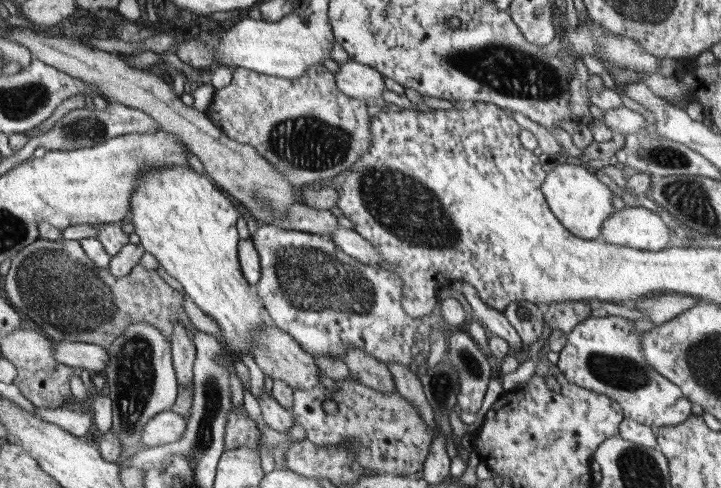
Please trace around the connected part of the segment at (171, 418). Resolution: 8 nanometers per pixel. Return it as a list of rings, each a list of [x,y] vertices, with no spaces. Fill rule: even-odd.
[[[167,410],[147,422],[147,426],[143,428],[141,440],[143,440],[145,448],[163,446],[163,444],[171,444],[171,442],[181,440],[185,432],[187,432],[187,420],[181,414]]]

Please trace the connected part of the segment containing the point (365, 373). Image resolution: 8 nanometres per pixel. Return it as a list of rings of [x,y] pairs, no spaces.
[[[349,344],[349,348],[345,350],[345,354],[339,360],[347,366],[353,382],[373,388],[375,392],[397,392],[395,380],[389,374],[387,366],[377,362],[375,358],[363,354],[363,350],[355,348],[353,344]]]

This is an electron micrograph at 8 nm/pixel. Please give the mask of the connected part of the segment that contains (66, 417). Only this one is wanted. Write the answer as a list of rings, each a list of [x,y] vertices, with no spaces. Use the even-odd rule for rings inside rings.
[[[35,408],[33,412],[37,418],[45,420],[45,422],[53,422],[55,426],[67,430],[69,434],[83,438],[87,436],[87,430],[91,426],[93,420],[93,412],[73,412],[69,408]]]

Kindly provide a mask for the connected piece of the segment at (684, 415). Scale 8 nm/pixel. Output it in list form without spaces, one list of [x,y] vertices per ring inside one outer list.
[[[589,316],[567,334],[567,344],[559,352],[557,370],[571,384],[615,400],[623,410],[623,418],[631,418],[653,430],[659,426],[677,426],[691,416],[691,402],[683,396],[677,384],[665,380],[645,362],[641,350],[643,334],[633,332],[633,328],[633,320],[619,316]]]

